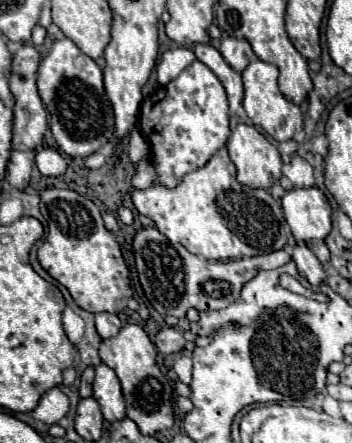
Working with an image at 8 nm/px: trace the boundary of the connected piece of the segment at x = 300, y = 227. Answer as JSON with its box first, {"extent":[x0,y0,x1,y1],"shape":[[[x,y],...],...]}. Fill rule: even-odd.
{"extent":[281,187,331,239],"shape":[[[319,187],[291,189],[281,197],[295,239],[325,239],[331,231],[331,205]]]}

